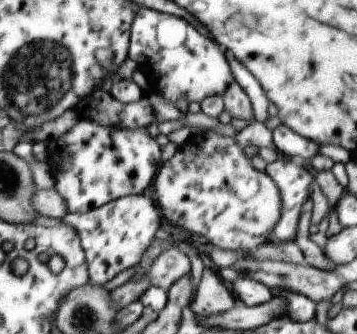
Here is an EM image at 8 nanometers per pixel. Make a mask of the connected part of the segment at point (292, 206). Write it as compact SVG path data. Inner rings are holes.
M282 155L268 163L264 173L278 187L280 193L280 219L266 235L266 242L271 245L280 245L286 241L293 241L296 235L296 225L300 217L300 207L308 199L308 185L313 179L313 172L304 166L294 165Z

